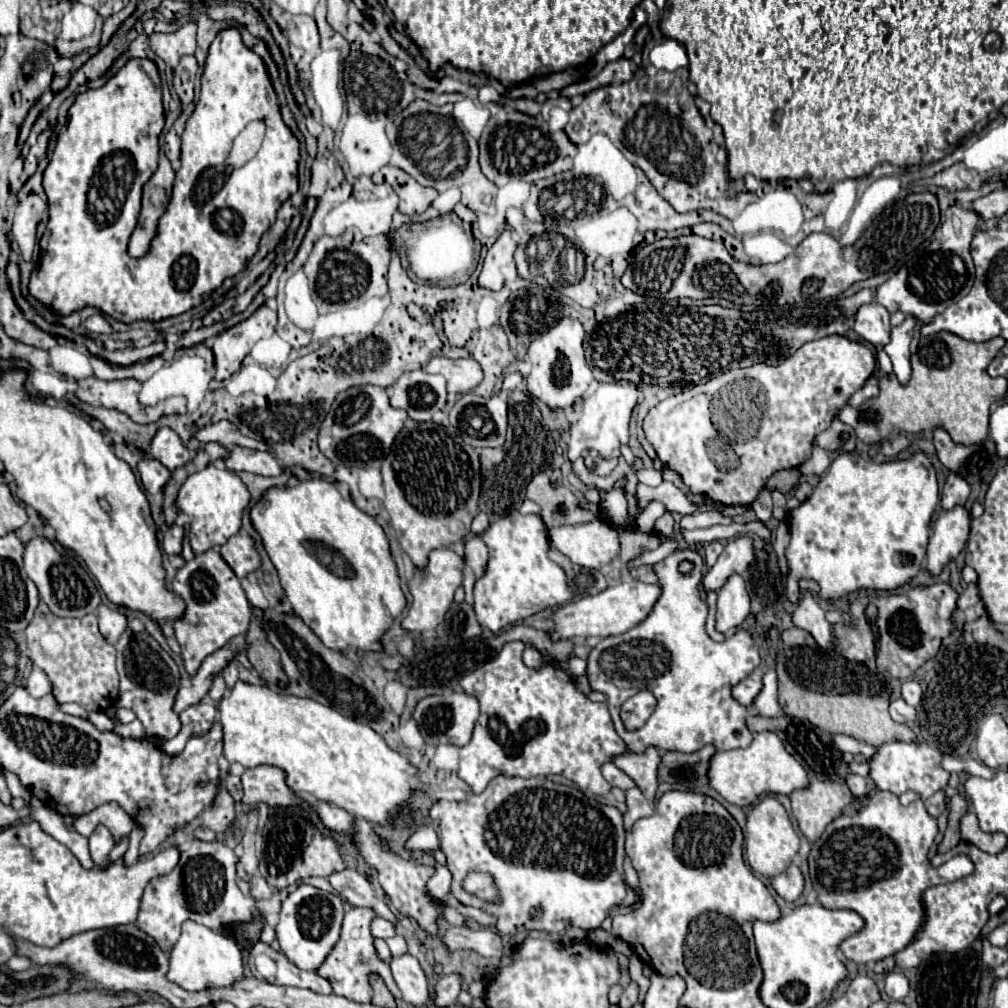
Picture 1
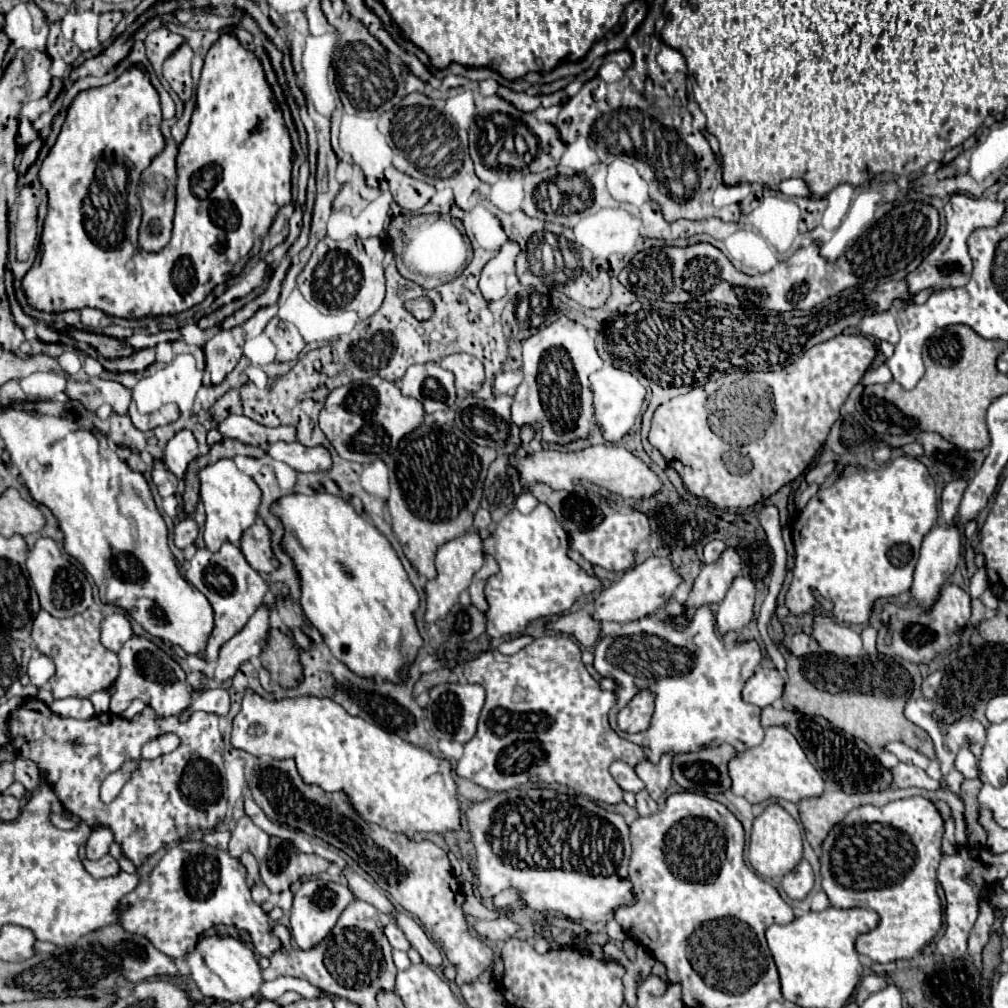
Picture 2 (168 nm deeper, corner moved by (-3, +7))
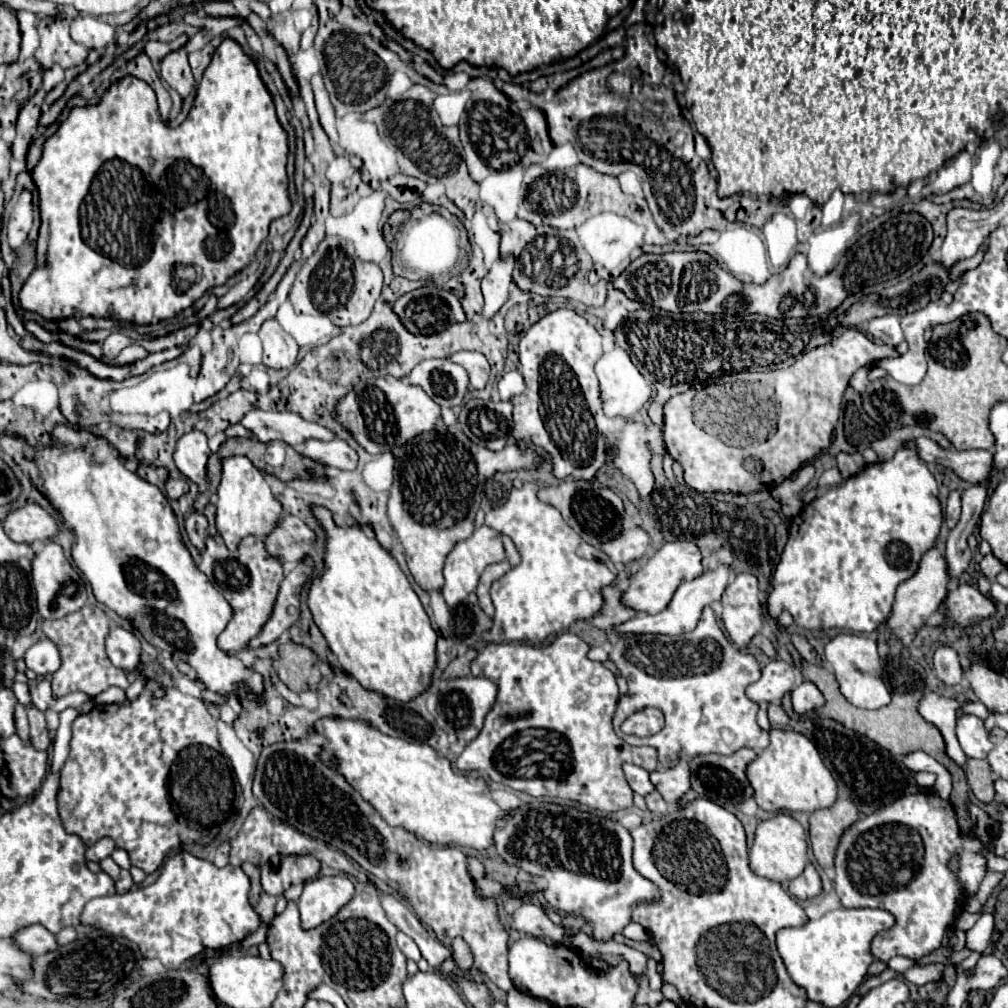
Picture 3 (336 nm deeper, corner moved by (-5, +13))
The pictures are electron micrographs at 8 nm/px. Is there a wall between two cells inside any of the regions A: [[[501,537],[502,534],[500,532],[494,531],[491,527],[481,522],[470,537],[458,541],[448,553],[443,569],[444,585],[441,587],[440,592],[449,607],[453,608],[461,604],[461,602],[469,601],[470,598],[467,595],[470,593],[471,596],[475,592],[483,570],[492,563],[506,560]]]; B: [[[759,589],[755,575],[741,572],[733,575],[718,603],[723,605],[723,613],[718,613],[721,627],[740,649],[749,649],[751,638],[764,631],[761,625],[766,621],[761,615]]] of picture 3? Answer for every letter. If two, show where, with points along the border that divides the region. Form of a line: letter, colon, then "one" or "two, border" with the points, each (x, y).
A: one
B: one

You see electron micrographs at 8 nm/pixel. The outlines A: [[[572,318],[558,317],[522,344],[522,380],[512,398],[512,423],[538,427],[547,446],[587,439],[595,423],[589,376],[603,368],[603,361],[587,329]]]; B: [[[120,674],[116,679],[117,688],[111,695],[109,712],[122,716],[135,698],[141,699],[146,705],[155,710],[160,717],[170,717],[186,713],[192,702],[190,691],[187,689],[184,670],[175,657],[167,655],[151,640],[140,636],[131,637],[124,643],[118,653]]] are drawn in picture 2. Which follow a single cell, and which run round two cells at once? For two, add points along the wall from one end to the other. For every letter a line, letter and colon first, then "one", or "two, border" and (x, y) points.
A: one
B: one

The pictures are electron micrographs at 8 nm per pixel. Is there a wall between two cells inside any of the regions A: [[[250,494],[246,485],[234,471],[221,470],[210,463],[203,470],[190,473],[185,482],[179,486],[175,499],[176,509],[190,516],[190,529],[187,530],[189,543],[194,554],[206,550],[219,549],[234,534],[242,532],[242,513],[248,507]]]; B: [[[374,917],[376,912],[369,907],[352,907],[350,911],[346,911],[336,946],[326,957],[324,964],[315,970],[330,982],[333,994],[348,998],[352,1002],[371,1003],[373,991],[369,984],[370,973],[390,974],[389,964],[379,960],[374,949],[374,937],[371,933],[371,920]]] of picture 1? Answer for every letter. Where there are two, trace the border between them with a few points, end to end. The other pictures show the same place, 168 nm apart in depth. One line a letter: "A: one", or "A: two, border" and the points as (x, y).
A: one
B: one

